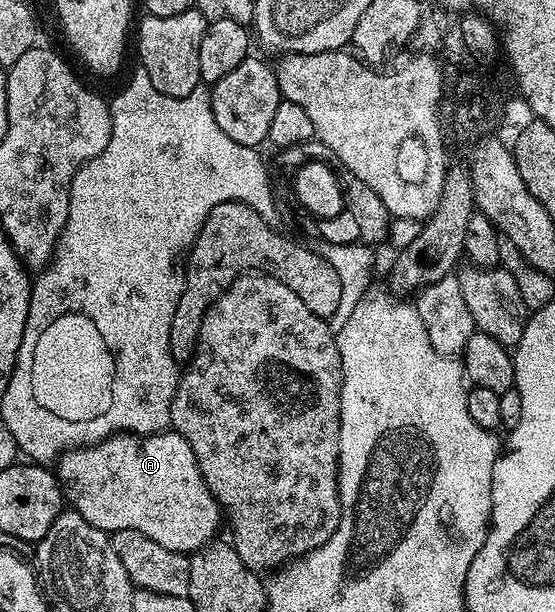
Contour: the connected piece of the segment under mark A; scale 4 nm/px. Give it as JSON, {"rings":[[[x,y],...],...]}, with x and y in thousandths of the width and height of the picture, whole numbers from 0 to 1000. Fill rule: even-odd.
{"rings":[[[310,704],[267,711],[207,708],[171,727],[124,734],[103,747],[99,778],[115,817],[132,824],[130,837],[150,842],[164,861],[178,861],[198,874],[207,868],[252,868],[265,881],[301,894],[301,900],[346,907],[386,882],[391,863],[402,858],[398,828],[359,770],[344,724]]]}

